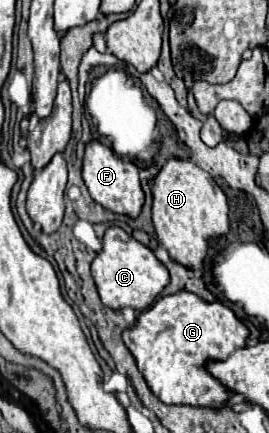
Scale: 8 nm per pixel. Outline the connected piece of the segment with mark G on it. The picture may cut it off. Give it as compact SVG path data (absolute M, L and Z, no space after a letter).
M178 292L172 296L160 298L152 308L140 312L136 324L128 328L122 338L128 350L134 354L138 362L138 370L144 374L150 390L164 402L176 406L198 406L198 408L224 408L230 400L232 392L220 384L208 370L206 364L210 360L226 360L234 350L244 348L250 330L236 318L236 314L222 302L206 302L192 292Z

